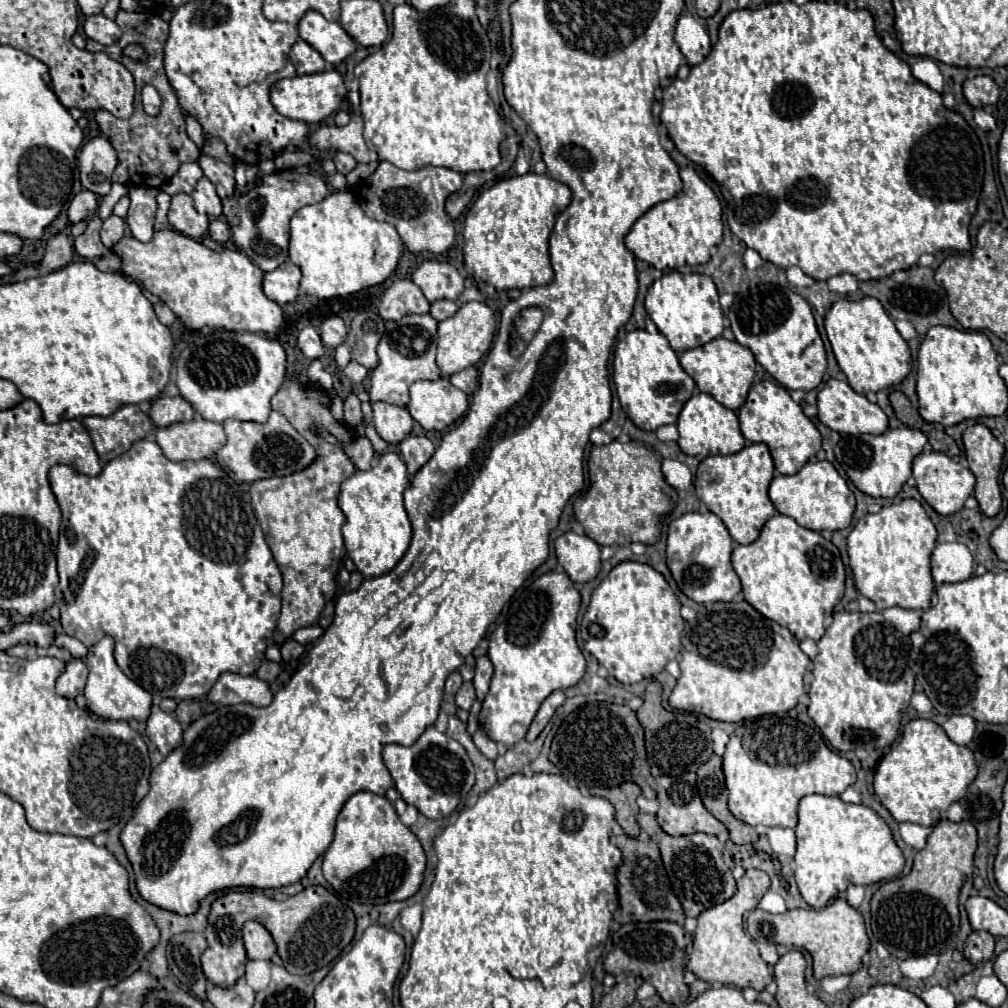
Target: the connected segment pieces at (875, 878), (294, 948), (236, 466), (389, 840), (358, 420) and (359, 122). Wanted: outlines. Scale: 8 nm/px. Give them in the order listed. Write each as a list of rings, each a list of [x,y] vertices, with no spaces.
[[[810,794],[800,800],[796,842],[794,878],[812,908],[824,908],[850,884],[866,886],[892,880],[904,870],[904,856],[886,822],[868,806],[846,804],[838,796]]]
[[[308,886],[300,894],[290,896],[284,902],[276,902],[268,896],[250,890],[228,892],[212,904],[208,920],[210,920],[206,928],[208,948],[202,954],[202,972],[210,984],[220,988],[234,986],[244,976],[248,962],[246,950],[244,946],[232,946],[232,942],[236,944],[236,934],[240,934],[242,924],[246,920],[256,920],[267,928],[274,936],[284,968],[300,976],[320,970],[322,966],[338,958],[342,950],[352,942],[356,930],[356,916],[350,910],[350,906],[342,904],[324,886]]]
[[[270,414],[268,422],[240,422],[240,420],[224,420],[226,444],[216,452],[218,464],[232,472],[238,482],[256,482],[270,476],[286,476],[306,468],[314,458],[314,448],[290,426],[290,422],[282,414]]]
[[[354,794],[338,814],[336,836],[324,854],[322,872],[332,888],[360,904],[386,904],[414,896],[422,884],[426,856],[418,838],[402,824],[394,806],[378,794]]]
[[[350,394],[344,402],[344,420],[348,422],[348,426],[358,426],[362,424],[362,410],[360,410],[360,400]]]
[[[350,114],[350,122],[346,126],[322,126],[310,136],[310,142],[320,150],[348,152],[356,158],[358,164],[370,164],[378,160],[378,154],[366,146],[362,130],[364,130],[362,116]]]

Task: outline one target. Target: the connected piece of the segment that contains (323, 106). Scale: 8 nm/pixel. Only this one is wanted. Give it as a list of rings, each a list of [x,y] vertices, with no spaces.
[[[324,70],[318,74],[306,74],[306,76],[278,80],[270,92],[270,100],[282,116],[314,124],[314,122],[328,118],[334,110],[338,110],[346,94],[348,94],[348,90],[344,84],[344,76],[338,70]]]

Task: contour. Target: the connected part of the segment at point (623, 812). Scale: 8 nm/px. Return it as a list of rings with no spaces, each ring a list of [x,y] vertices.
[[[624,782],[624,786],[618,786],[618,788],[604,792],[604,798],[608,798],[616,808],[618,824],[632,838],[636,838],[640,832],[640,828],[636,824],[636,814],[638,814],[636,798],[638,796],[640,796],[640,788],[634,782]]]

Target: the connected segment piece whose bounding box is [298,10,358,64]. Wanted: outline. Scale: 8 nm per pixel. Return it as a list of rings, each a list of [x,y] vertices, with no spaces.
[[[306,12],[298,24],[300,38],[318,50],[326,62],[340,64],[356,50],[356,40],[342,28],[340,22],[326,20],[320,12]]]

